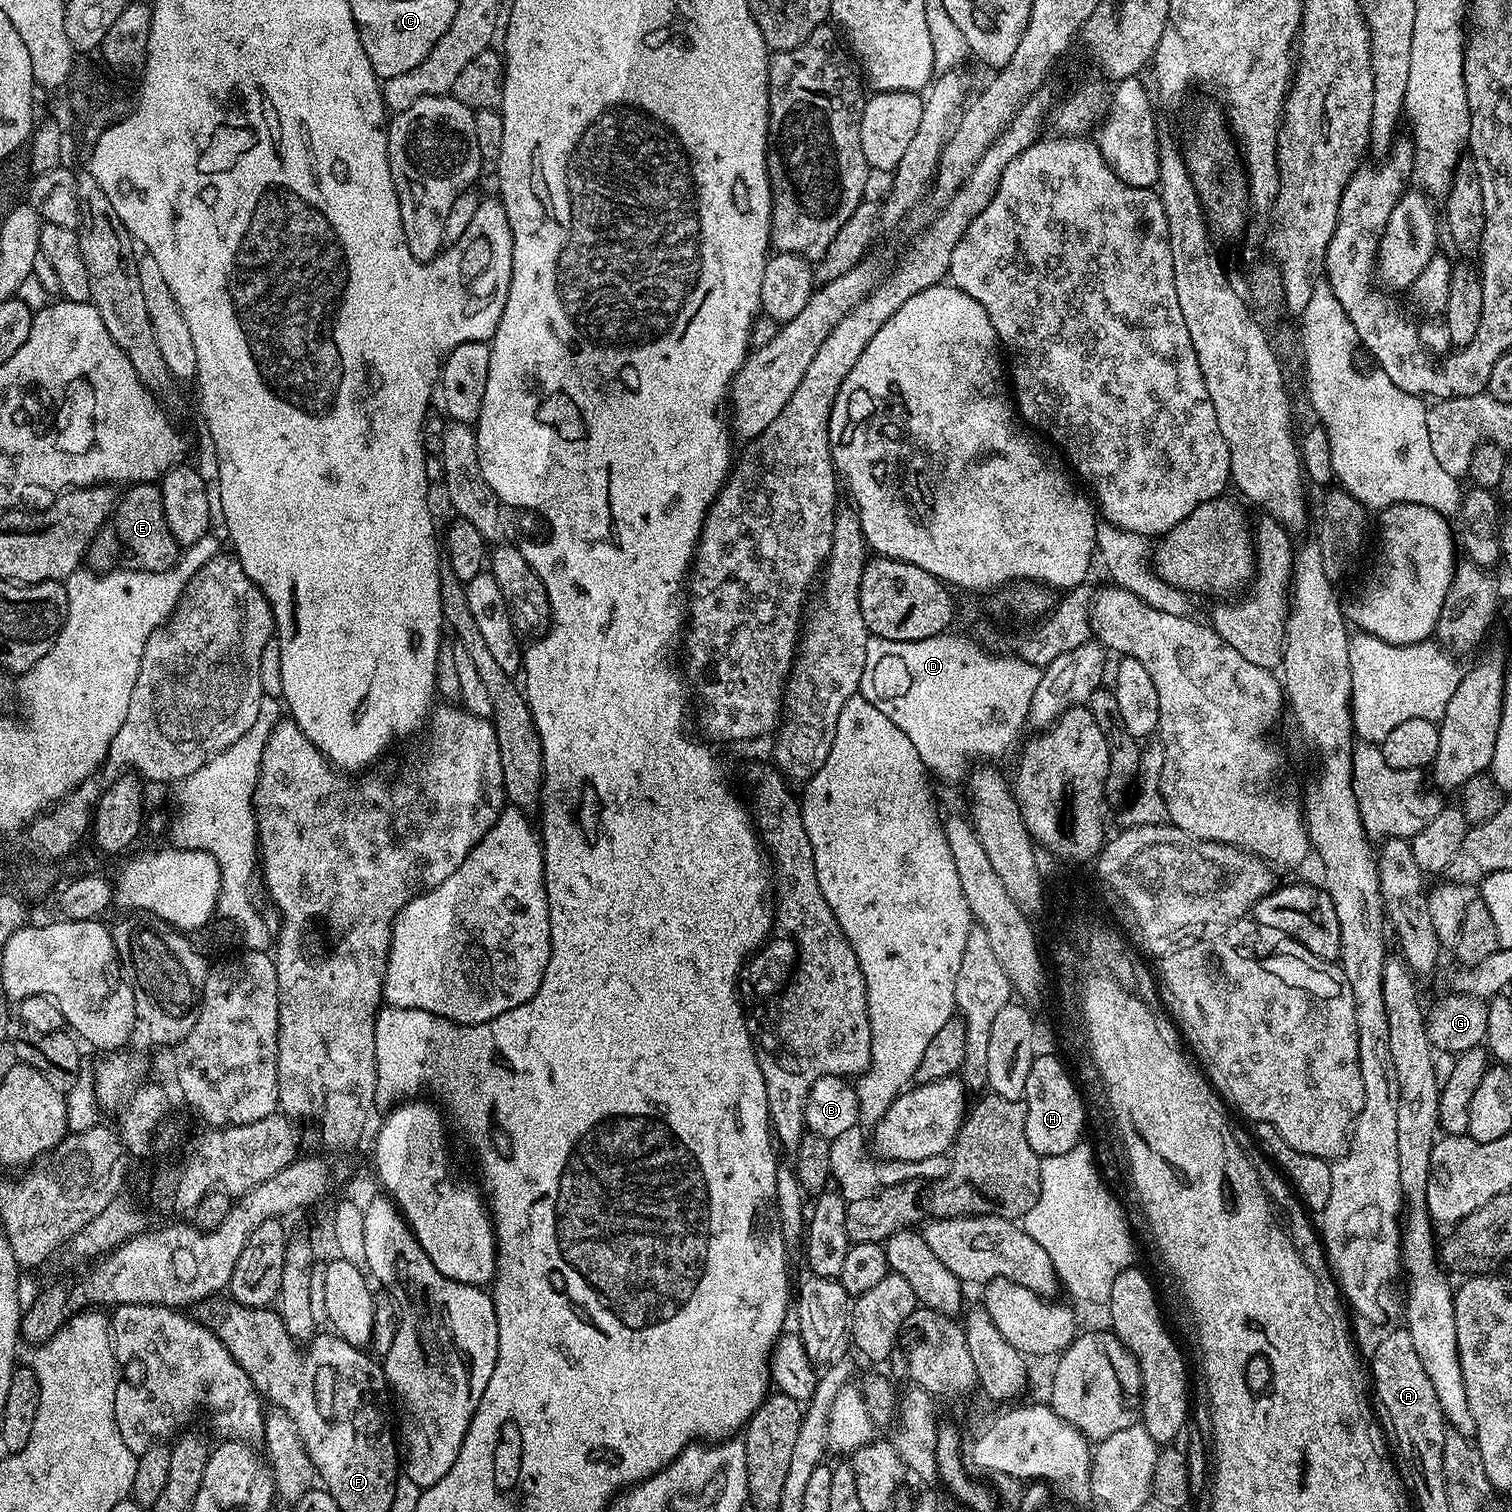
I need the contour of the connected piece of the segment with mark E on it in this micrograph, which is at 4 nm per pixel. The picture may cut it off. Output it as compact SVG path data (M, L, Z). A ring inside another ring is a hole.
M136 482L131 485L128 493L119 497L118 503L111 516L105 520L100 532L93 538L88 547L86 560L97 573L103 574L119 569L123 560L128 560L127 567L132 570L145 572L163 572L165 568L173 568L178 563L178 545L174 534L170 534L170 526L166 526L166 514L162 506L159 487L152 482Z

